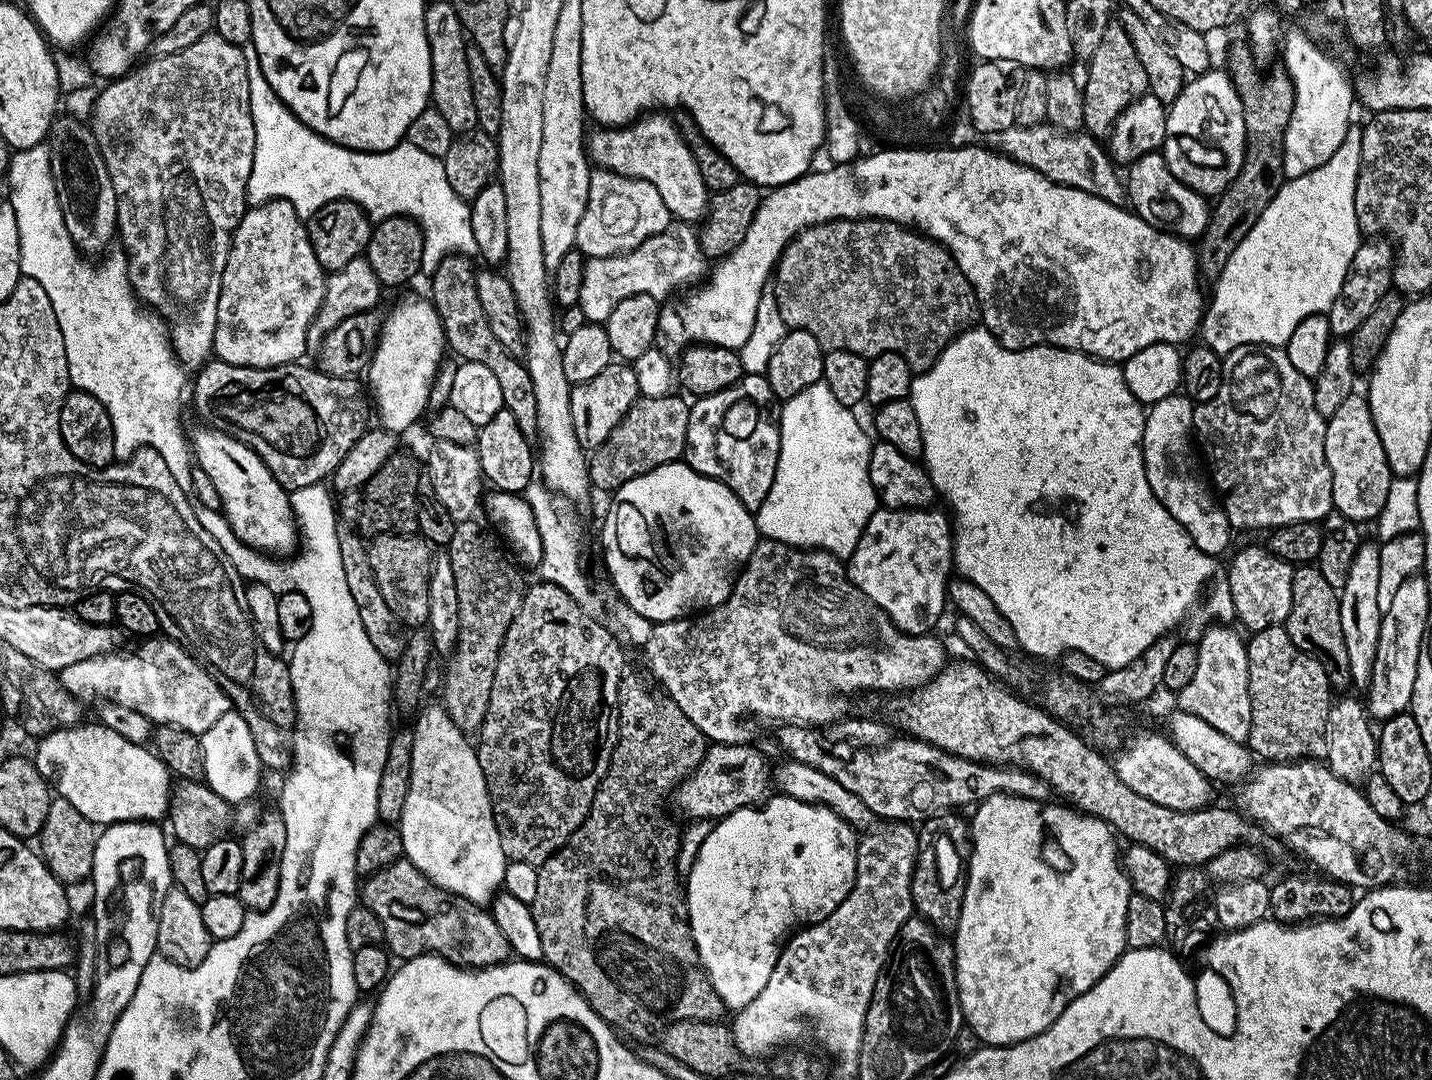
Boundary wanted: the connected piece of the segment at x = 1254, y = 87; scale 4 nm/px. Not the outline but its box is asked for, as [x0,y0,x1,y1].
[1196,43,1296,282]

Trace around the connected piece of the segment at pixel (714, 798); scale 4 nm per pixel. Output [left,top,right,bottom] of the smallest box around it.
[674,744,769,822]

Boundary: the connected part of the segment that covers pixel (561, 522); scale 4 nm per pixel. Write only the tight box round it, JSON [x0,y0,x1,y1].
[522,480,604,615]

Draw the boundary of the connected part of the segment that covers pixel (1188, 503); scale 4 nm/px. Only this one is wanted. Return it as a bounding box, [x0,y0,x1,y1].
[1144,394,1234,558]

